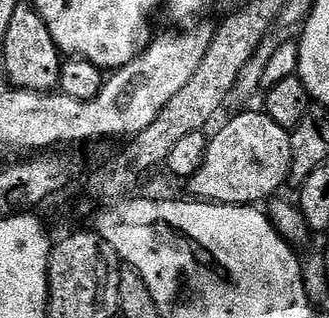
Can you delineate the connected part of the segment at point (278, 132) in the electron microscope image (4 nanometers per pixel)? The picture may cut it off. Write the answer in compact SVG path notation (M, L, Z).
M264 111L241 112L233 116L217 133L209 136L207 154L203 166L187 181L188 195L210 204L260 205L260 200L268 201L276 197L281 187L286 187L291 170L291 132L267 116Z

